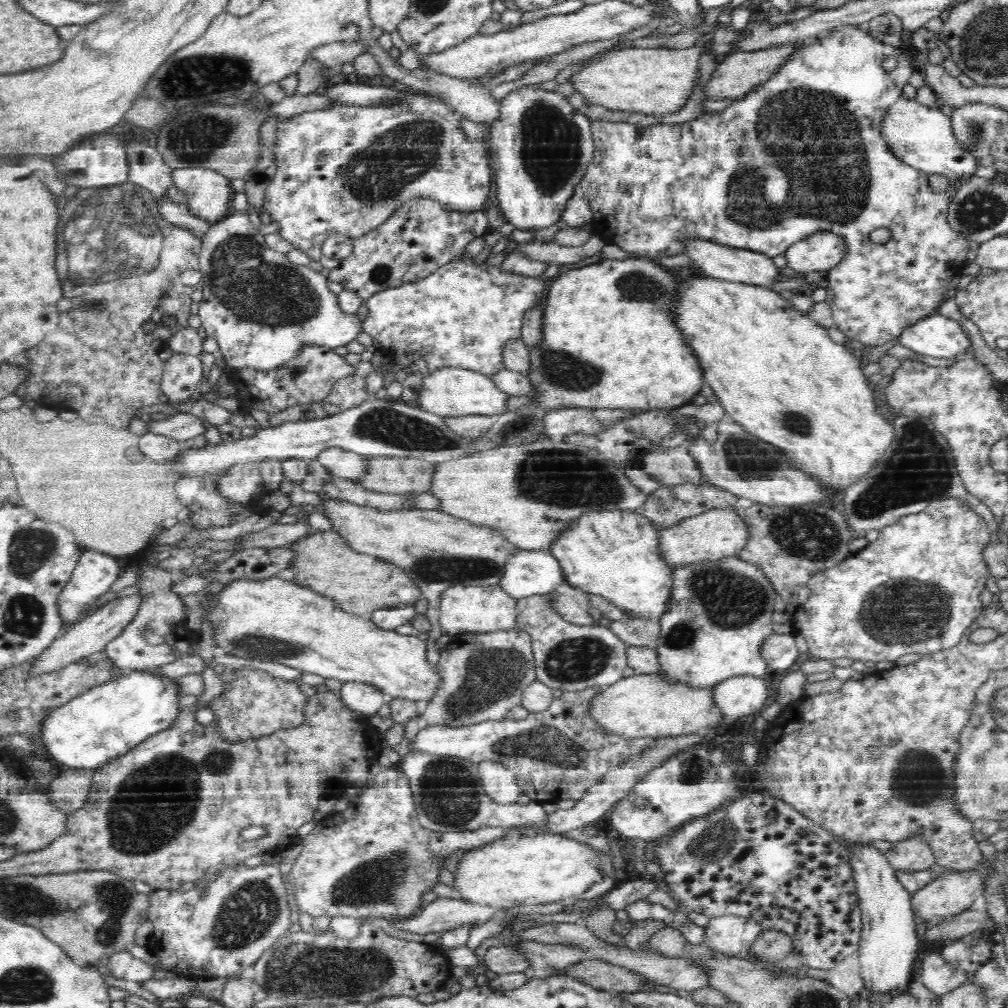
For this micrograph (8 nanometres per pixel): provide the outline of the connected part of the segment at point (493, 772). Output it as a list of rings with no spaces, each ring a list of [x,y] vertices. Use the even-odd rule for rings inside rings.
[[[482,760],[477,764],[478,775],[484,790],[496,801],[502,803],[518,802],[522,793],[514,774],[498,762]]]

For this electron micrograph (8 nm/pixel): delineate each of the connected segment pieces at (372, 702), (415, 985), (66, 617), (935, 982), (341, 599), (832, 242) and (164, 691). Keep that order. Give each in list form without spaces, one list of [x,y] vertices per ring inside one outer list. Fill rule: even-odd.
[[[356,681],[343,682],[338,694],[353,710],[363,715],[378,714],[387,697],[371,685]]]
[[[365,923],[360,936],[354,940],[342,938],[334,929],[302,930],[294,926],[275,940],[259,959],[253,964],[255,981],[265,993],[272,991],[272,996],[286,996],[298,1002],[320,1002],[328,996],[342,1000],[342,1002],[368,1002],[387,996],[411,996],[430,994],[444,986],[450,977],[451,962],[440,946],[425,942],[414,942],[386,934],[375,923]]]
[[[83,550],[68,582],[64,584],[55,600],[60,621],[62,621],[60,636],[72,631],[86,619],[86,616],[91,616],[98,606],[100,596],[106,594],[114,586],[114,582],[118,580],[119,576],[120,566],[115,557],[94,550]]]
[[[940,948],[928,952],[920,960],[918,970],[920,970],[918,976],[923,984],[938,996],[952,990],[969,978],[968,971],[962,965],[948,961]]]
[[[334,528],[325,532],[314,532],[302,539],[295,548],[299,551],[299,557],[296,558],[295,566],[292,568],[296,584],[310,587],[328,597],[334,597],[343,609],[350,613],[371,616],[380,609],[413,604],[423,596],[419,583],[411,578],[403,566],[373,554],[360,552],[348,542],[348,538]]]
[[[819,230],[795,242],[784,252],[788,267],[806,274],[810,271],[828,271],[847,256],[850,242],[843,234]]]
[[[147,669],[144,671],[130,671],[122,676],[117,676],[114,680],[106,682],[104,685],[92,688],[83,694],[80,694],[76,699],[68,702],[68,705],[62,706],[62,708],[57,709],[54,713],[48,716],[47,720],[44,722],[44,734],[43,741],[44,746],[46,746],[48,752],[58,761],[58,763],[63,764],[65,769],[79,770],[82,768],[97,769],[104,764],[111,762],[116,758],[120,758],[123,754],[126,754],[129,750],[132,750],[136,745],[143,743],[148,737],[158,734],[160,731],[168,730],[176,722],[176,718],[179,717],[180,711],[182,711],[182,696],[180,692],[184,692],[180,680],[177,678],[172,678],[168,674],[160,674],[159,671],[154,669]]]

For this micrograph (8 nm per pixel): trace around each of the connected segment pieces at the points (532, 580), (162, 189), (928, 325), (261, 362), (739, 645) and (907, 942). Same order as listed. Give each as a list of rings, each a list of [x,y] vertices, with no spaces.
[[[550,549],[524,550],[510,558],[500,580],[514,598],[546,595],[564,584],[564,569]]]
[[[132,142],[128,144],[129,181],[148,189],[160,201],[168,200],[170,188],[175,186],[172,166],[169,166],[156,144]]]
[[[938,312],[905,328],[899,342],[934,358],[959,358],[972,349],[972,336],[960,321]]]
[[[232,211],[225,219],[212,223],[210,232],[201,241],[199,261],[203,297],[199,301],[198,316],[206,336],[219,344],[218,353],[226,360],[227,372],[246,365],[271,369],[287,361],[301,343],[313,342],[336,348],[356,340],[363,331],[363,322],[357,314],[344,314],[338,308],[335,295],[328,289],[328,279],[309,266],[293,264],[284,253],[268,246],[265,234],[249,220],[248,211]]]
[[[738,554],[724,555],[715,559],[696,559],[695,561],[686,561],[678,563],[675,566],[674,586],[672,588],[672,598],[668,602],[668,610],[664,613],[663,618],[659,621],[661,625],[661,634],[656,644],[656,649],[660,654],[661,672],[667,674],[668,677],[681,678],[690,681],[695,686],[716,686],[718,683],[736,675],[756,675],[762,676],[769,674],[769,665],[766,658],[762,655],[766,642],[774,636],[774,604],[780,600],[779,594],[776,592],[772,579],[768,577],[764,567],[756,561],[743,559]]]
[[[864,844],[849,845],[852,869],[859,886],[863,910],[863,933],[859,948],[860,974],[864,979],[864,994],[888,990],[903,992],[912,980],[918,944],[914,929],[918,922],[913,911],[909,890],[895,877],[891,864],[878,849]]]

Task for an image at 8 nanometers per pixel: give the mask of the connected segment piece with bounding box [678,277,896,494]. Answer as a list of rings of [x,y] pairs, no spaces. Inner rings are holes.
[[[710,277],[692,279],[688,284],[692,284],[694,288],[686,288],[684,292],[681,288],[681,294],[684,298],[680,298],[679,303],[680,326],[682,326],[684,334],[690,336],[692,346],[700,354],[700,362],[702,362],[704,374],[706,374],[706,378],[704,378],[706,384],[710,384],[725,412],[732,416],[732,420],[739,422],[749,434],[781,450],[781,453],[788,457],[796,470],[809,474],[824,488],[828,488],[836,494],[844,494],[846,490],[856,486],[858,482],[864,482],[868,474],[880,464],[880,458],[886,454],[888,446],[895,441],[896,430],[894,430],[892,422],[884,418],[883,411],[876,404],[876,398],[874,398],[875,379],[864,375],[864,369],[860,366],[856,356],[850,352],[848,343],[838,344],[830,339],[828,329],[816,324],[816,321],[808,315],[794,310],[786,294],[778,294],[771,289]]]

